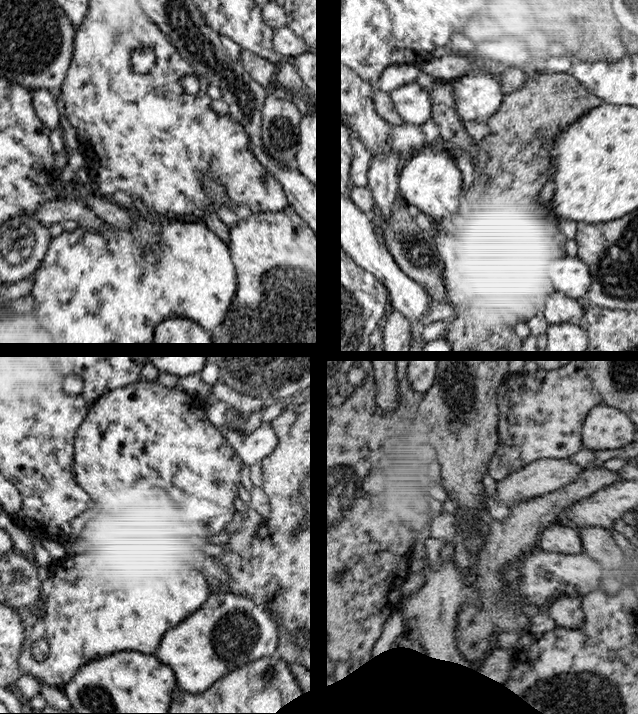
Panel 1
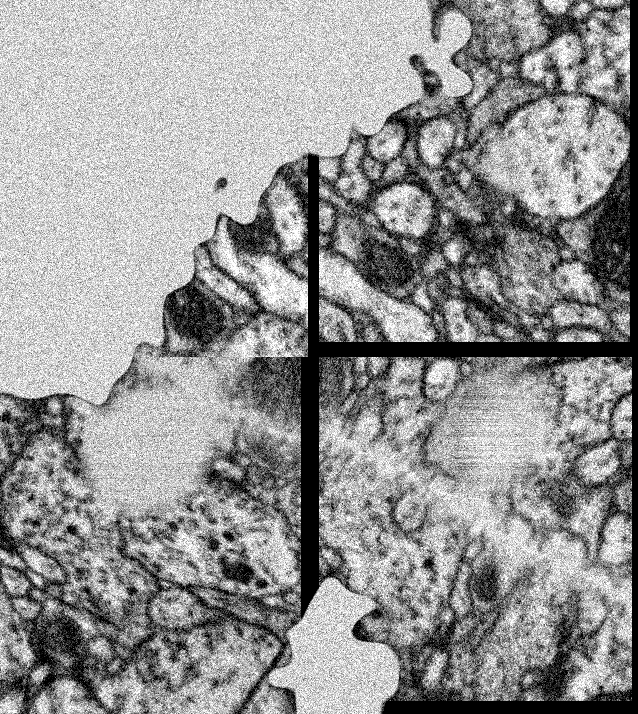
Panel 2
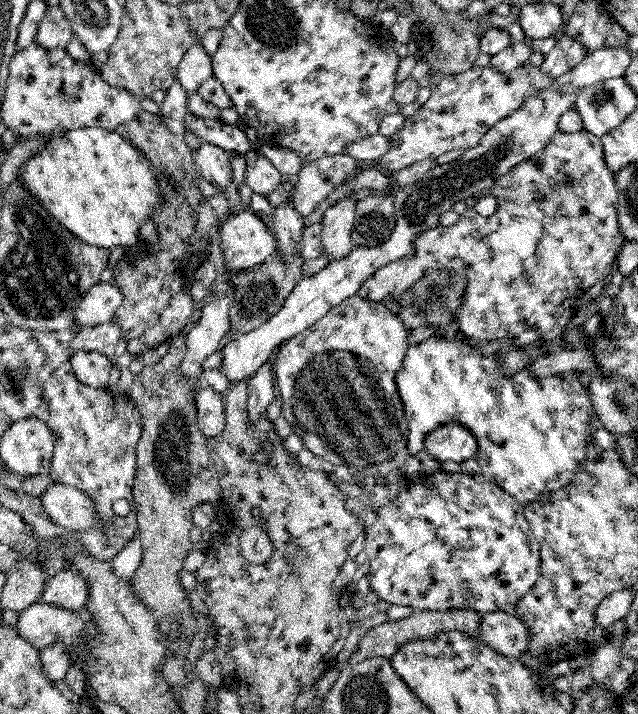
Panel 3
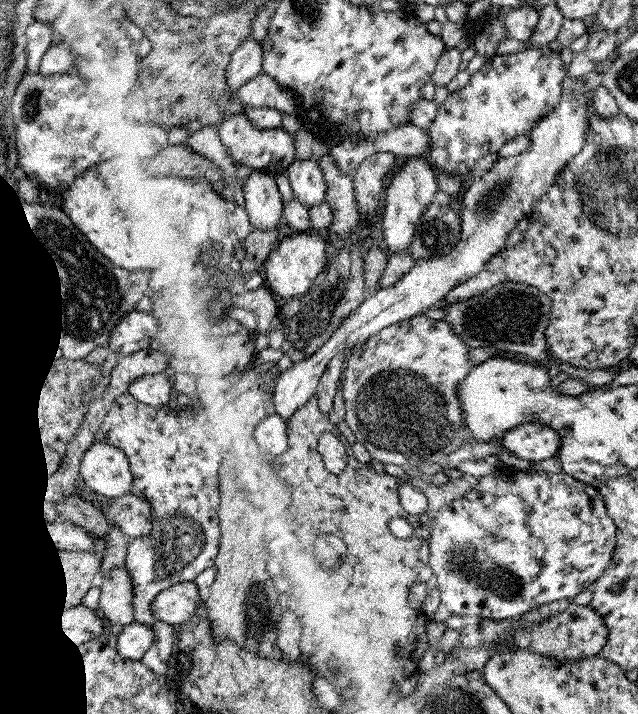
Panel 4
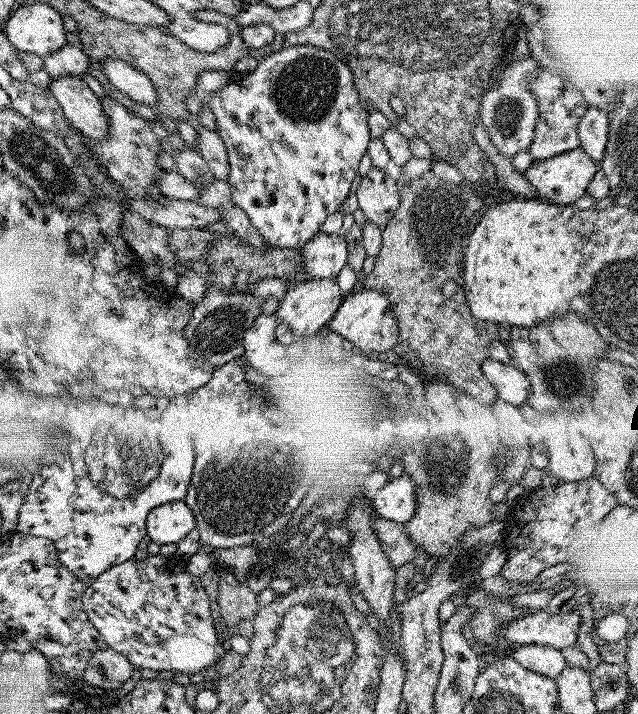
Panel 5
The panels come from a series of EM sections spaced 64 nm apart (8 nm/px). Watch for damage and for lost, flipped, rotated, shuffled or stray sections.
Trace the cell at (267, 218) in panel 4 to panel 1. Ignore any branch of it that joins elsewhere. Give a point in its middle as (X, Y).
(477, 95)

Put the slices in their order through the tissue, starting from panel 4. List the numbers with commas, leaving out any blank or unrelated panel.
4, 2, 3, 1, 5

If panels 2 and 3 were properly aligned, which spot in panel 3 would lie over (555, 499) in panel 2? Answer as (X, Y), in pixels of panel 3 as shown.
(94, 539)

